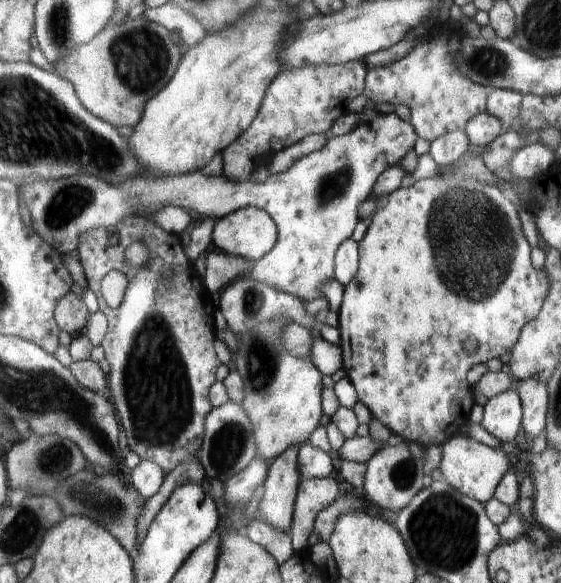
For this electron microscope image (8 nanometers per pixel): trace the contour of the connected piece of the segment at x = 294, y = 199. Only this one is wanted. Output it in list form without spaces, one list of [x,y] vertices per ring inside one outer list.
[[[370,101],[361,113],[362,122],[348,134],[331,136],[321,150],[306,154],[288,168],[284,173],[272,174],[263,184],[253,178],[247,181],[231,181],[225,176],[208,177],[200,170],[176,177],[153,176],[143,174],[135,180],[123,180],[123,184],[115,184],[92,174],[73,175],[66,179],[35,178],[21,182],[23,198],[32,216],[32,227],[36,228],[42,239],[54,245],[60,253],[69,255],[78,248],[80,239],[86,230],[99,227],[114,227],[125,216],[151,216],[155,210],[173,205],[185,210],[193,210],[197,214],[221,218],[243,207],[257,207],[270,213],[278,227],[277,246],[267,252],[262,259],[253,263],[249,274],[255,280],[264,282],[282,293],[300,298],[303,303],[324,297],[324,289],[335,276],[335,258],[338,248],[351,237],[355,225],[359,221],[359,207],[373,194],[377,180],[391,167],[401,165],[403,158],[413,151],[418,133],[414,125],[403,121],[394,113],[379,115],[373,111],[374,104]]]

